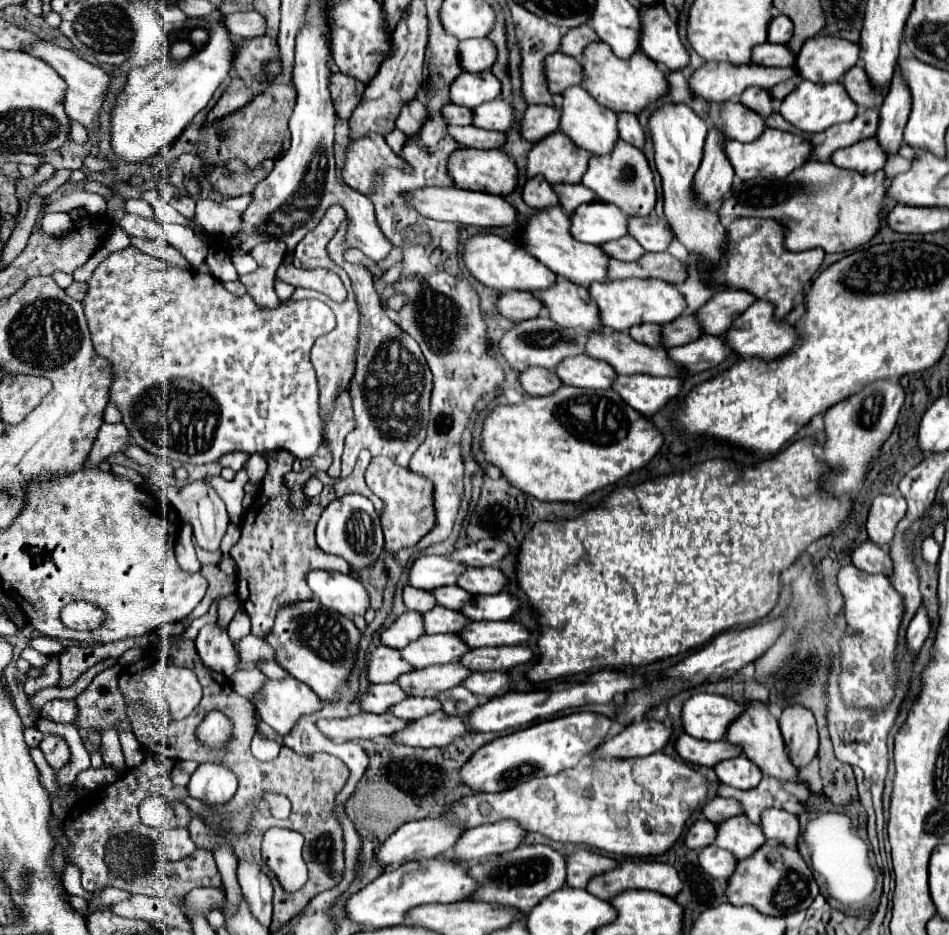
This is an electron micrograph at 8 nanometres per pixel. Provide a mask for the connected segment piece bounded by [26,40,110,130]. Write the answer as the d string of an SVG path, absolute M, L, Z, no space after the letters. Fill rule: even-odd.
M38 40L34 44L30 44L26 48L28 54L44 60L46 64L50 64L58 76L66 82L66 92L64 92L64 108L66 108L66 114L74 120L78 120L86 130L92 128L98 112L100 112L100 104L102 104L102 98L106 94L106 86L108 86L108 80L110 76L96 64L80 58L76 52L72 50L66 50L66 48L60 48L58 44L54 42L48 42L48 40Z

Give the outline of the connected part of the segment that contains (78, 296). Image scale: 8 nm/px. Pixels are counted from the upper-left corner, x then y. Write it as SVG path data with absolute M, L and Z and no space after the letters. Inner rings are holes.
M74 282L72 286L66 288L66 294L72 296L74 300L82 300L86 296L86 292L88 292L88 284L86 282Z

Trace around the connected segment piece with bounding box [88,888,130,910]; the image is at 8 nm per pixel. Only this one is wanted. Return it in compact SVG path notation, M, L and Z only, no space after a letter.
M106 888L106 890L102 890L98 896L94 896L92 900L88 900L88 908L94 910L94 908L98 908L98 906L108 906L108 904L120 902L120 900L124 900L124 898L128 898L128 896L130 896L130 894L124 892L124 890Z

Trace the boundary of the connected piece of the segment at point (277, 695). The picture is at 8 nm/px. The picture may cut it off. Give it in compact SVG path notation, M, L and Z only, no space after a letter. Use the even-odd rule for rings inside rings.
M286 676L282 680L266 680L252 702L260 718L270 724L280 736L290 732L292 724L302 714L312 714L322 708L320 698L304 682Z

